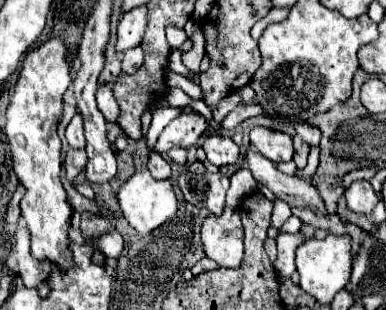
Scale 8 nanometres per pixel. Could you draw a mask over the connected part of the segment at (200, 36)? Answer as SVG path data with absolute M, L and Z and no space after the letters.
M201 28L195 30L191 40L193 40L193 48L189 52L183 52L183 64L187 66L189 72L201 74L201 58L205 54L205 34L203 34L203 30Z

